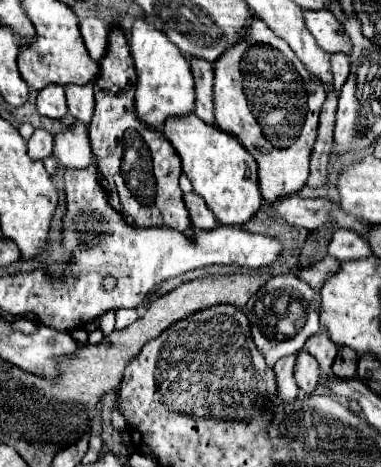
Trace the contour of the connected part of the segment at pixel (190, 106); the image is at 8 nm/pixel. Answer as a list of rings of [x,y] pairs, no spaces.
[[[145,19],[133,23],[131,29],[131,55],[137,69],[137,91],[135,91],[135,107],[139,119],[153,129],[161,129],[163,121],[173,115],[187,115],[195,109],[195,89],[193,75],[187,63],[187,57],[163,35],[159,29],[149,27]]]

